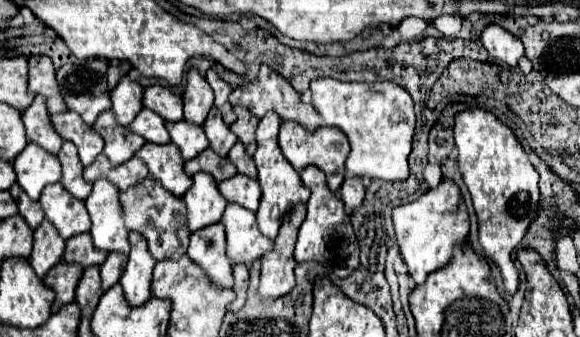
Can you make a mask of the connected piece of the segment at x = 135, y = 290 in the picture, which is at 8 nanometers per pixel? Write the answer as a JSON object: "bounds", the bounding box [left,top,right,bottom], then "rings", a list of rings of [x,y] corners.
{"bounds":[121,232,155,306],"rings":[[[129,232],[131,240],[131,252],[129,262],[121,276],[121,286],[125,290],[125,298],[131,306],[141,306],[151,298],[151,278],[153,278],[153,266],[155,258],[151,256],[145,238],[137,232]]]}

